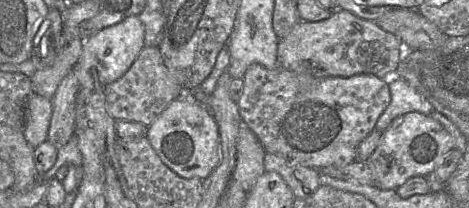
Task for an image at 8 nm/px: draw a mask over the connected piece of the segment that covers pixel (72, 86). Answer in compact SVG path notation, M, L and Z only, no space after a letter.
M73 71L60 82L51 101L52 118L47 140L58 149L64 146L75 132L75 97L79 89L78 79Z

